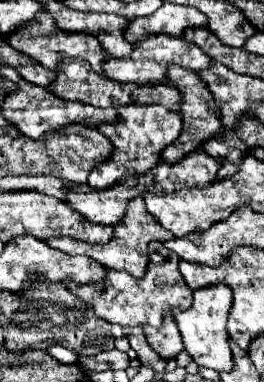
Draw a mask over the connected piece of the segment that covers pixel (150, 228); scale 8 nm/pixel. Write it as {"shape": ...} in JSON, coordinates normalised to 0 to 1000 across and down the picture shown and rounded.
{"shape":[[[511,518],[496,524],[496,534],[481,534],[481,565],[466,565],[466,576],[451,586],[436,586],[436,628],[420,628],[420,639],[314,639],[314,628],[269,628],[246,618],[223,618],[208,628],[186,628],[178,639],[193,649],[216,649],[246,665],[314,665],[352,675],[360,686],[375,686],[398,702],[436,702],[436,707],[473,707],[489,717],[504,717],[511,728],[534,728],[549,702],[557,702],[557,639],[572,628],[648,628],[648,607],[617,602],[580,571],[572,560],[549,550],[549,529],[542,518]]]}

